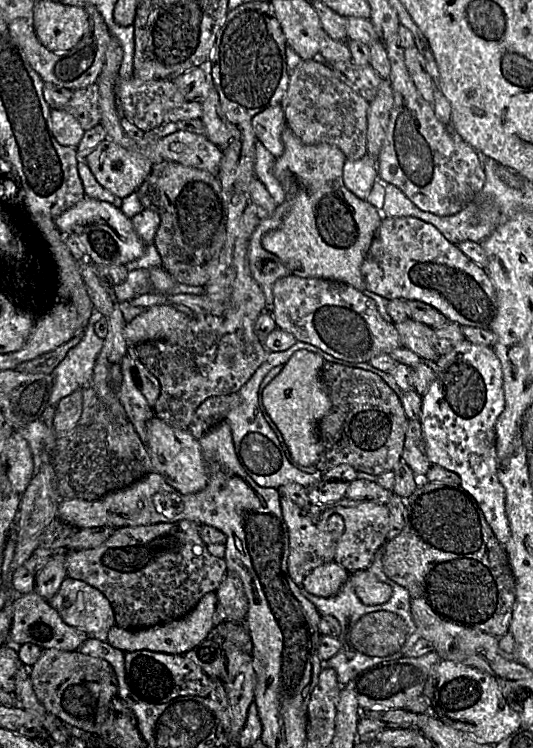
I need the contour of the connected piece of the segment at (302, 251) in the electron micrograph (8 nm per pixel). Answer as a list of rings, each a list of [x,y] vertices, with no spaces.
[[[288,126],[282,132],[282,141],[284,151],[276,158],[274,175],[285,192],[285,199],[274,211],[278,214],[278,227],[262,237],[263,248],[275,254],[292,275],[339,281],[363,292],[366,290],[366,284],[361,273],[361,265],[383,215],[345,187],[342,174],[347,158],[342,150],[329,144],[303,144]]]

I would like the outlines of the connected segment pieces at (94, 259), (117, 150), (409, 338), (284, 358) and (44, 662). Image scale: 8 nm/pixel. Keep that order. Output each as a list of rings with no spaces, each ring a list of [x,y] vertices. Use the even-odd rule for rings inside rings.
[[[84,197],[55,219],[56,226],[67,236],[79,239],[85,247],[87,259],[94,264],[126,265],[141,257],[146,245],[138,237],[132,219],[114,205],[93,198]]]
[[[109,139],[99,143],[84,161],[96,180],[121,199],[138,191],[154,167],[148,158]]]
[[[412,318],[395,324],[395,327],[401,346],[408,348],[423,359],[436,362],[439,353],[435,348],[434,329],[414,321]]]
[[[298,340],[292,347],[285,351],[268,353],[267,358],[262,365],[237,392],[242,399],[240,405],[232,409],[225,419],[231,427],[235,451],[241,466],[251,479],[261,487],[279,489],[283,485],[291,482],[298,483],[303,487],[308,487],[313,483],[322,480],[319,473],[315,472],[313,474],[308,474],[302,472],[289,462],[284,448],[278,440],[275,432],[265,419],[260,407],[259,387],[261,382],[274,367],[284,365],[298,350],[313,350],[313,353],[319,355],[320,357],[323,355],[324,357],[322,358],[325,361],[326,356],[329,356],[329,354],[325,353],[316,346],[300,342]]]
[[[43,649],[38,661],[29,668],[29,674],[34,692],[45,709],[64,723],[86,732],[98,730],[110,701],[118,697],[118,682],[112,666],[101,658],[78,651]]]

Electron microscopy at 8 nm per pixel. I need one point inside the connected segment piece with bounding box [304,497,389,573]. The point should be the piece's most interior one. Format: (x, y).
(366, 523)

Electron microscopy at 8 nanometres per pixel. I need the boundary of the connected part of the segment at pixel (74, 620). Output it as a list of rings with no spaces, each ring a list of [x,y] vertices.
[[[66,577],[49,603],[66,624],[84,631],[89,638],[106,641],[109,630],[116,625],[109,600],[81,580]]]

